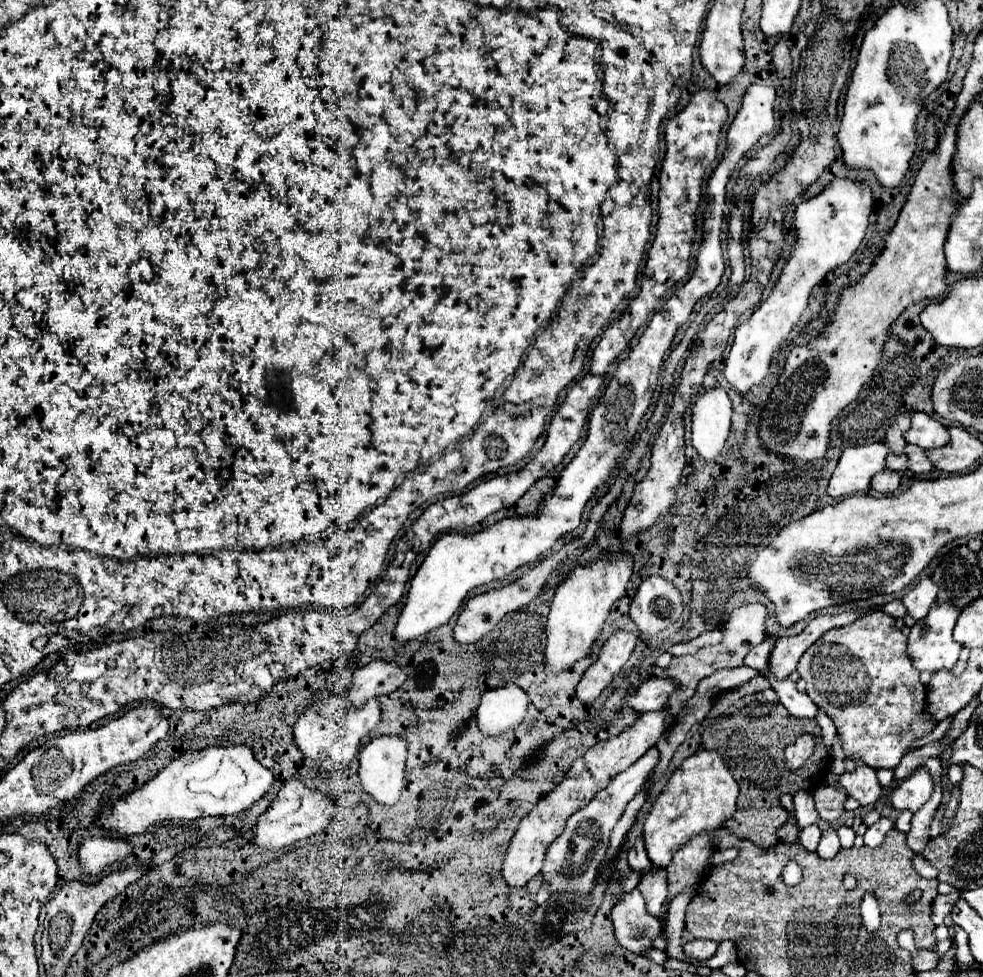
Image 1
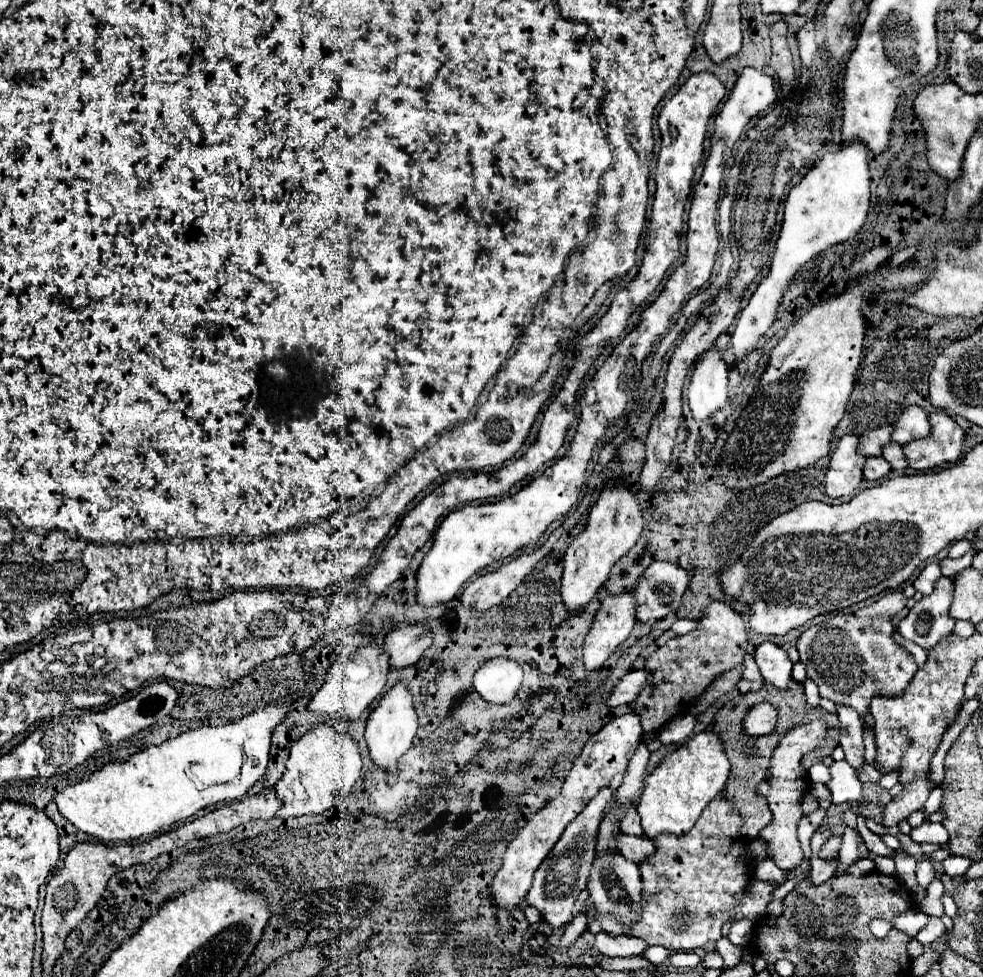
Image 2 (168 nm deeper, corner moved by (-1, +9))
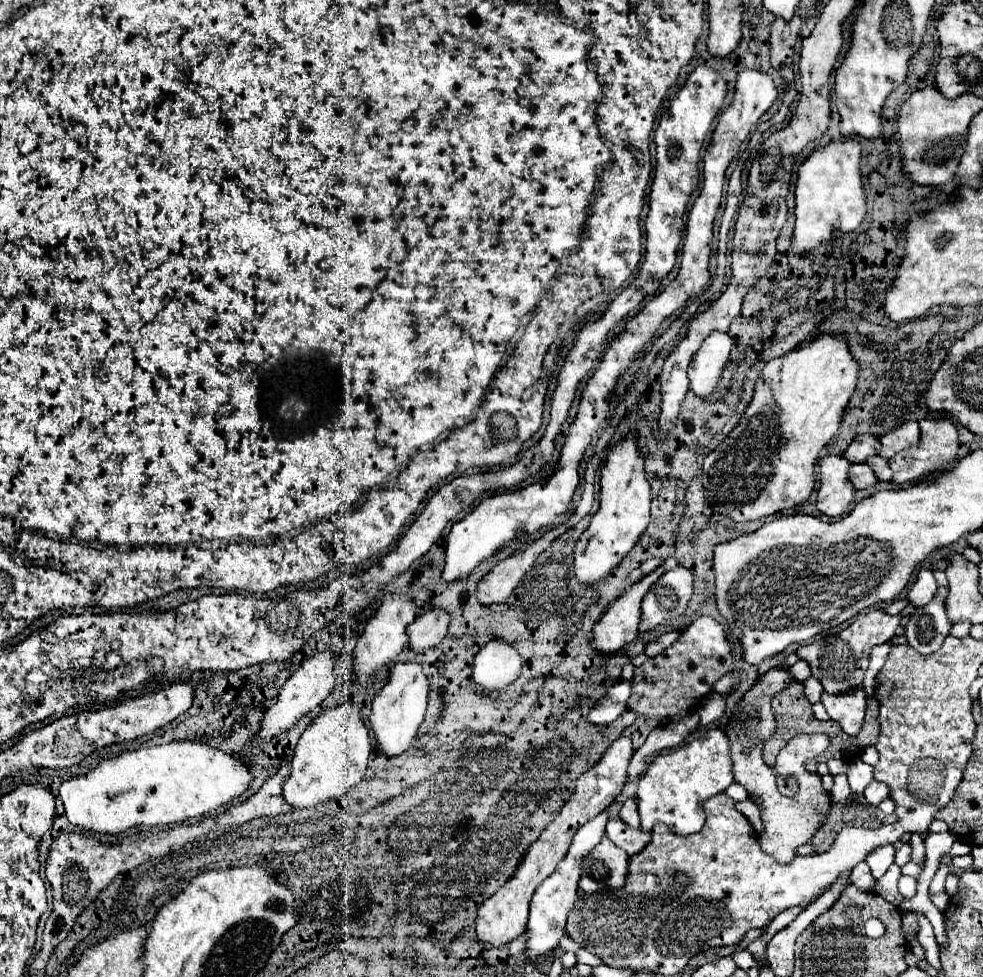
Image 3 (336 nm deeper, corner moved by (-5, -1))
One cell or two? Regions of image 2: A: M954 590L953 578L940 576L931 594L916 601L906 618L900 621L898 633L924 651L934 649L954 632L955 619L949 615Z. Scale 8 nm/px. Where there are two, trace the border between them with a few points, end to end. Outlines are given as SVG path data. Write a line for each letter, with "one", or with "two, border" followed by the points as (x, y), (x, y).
A: one

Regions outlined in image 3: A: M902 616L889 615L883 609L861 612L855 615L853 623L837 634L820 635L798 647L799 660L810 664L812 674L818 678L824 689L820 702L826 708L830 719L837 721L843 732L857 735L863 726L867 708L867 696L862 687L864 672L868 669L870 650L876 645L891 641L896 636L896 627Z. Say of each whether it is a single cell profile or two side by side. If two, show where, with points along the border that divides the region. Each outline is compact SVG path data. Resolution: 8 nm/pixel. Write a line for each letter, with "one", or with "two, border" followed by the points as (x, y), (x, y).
A: two, border (861, 687), (857, 686), (850, 691), (837, 693), (824, 691)

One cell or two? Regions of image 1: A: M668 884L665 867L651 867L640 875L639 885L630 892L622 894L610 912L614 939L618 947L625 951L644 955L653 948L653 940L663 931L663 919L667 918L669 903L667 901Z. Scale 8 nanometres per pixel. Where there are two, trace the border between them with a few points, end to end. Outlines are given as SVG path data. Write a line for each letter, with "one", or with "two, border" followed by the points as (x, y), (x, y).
A: two, border (636, 886), (645, 902), (646, 908), (662, 920)

